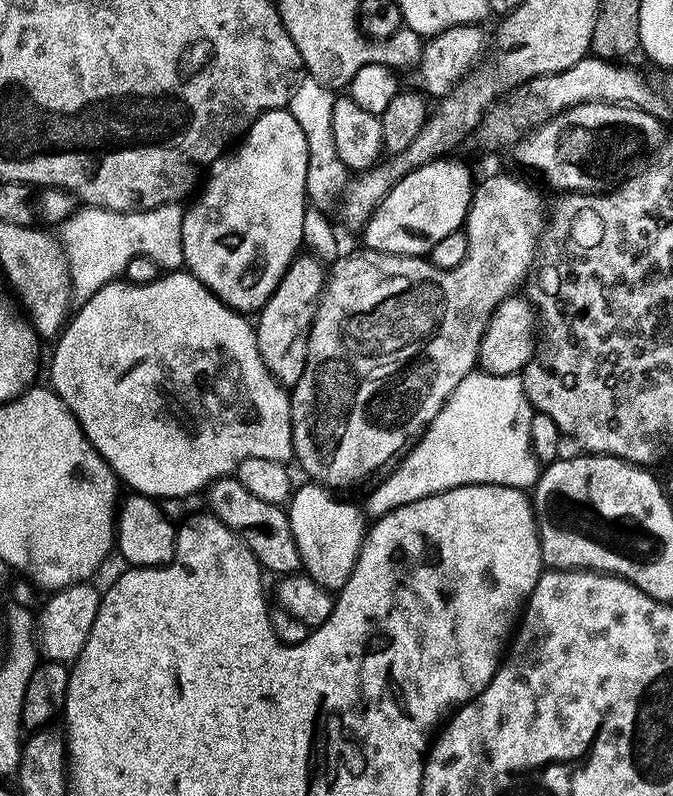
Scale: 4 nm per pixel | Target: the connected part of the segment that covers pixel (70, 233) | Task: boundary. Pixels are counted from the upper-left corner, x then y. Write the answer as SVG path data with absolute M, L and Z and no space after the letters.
M163 204L154 210L115 212L105 208L77 207L65 224L59 225L58 239L70 270L72 295L77 301L89 300L104 284L113 283L112 272L124 272L131 260L145 256L160 270L184 268L182 222L185 209L180 204Z

